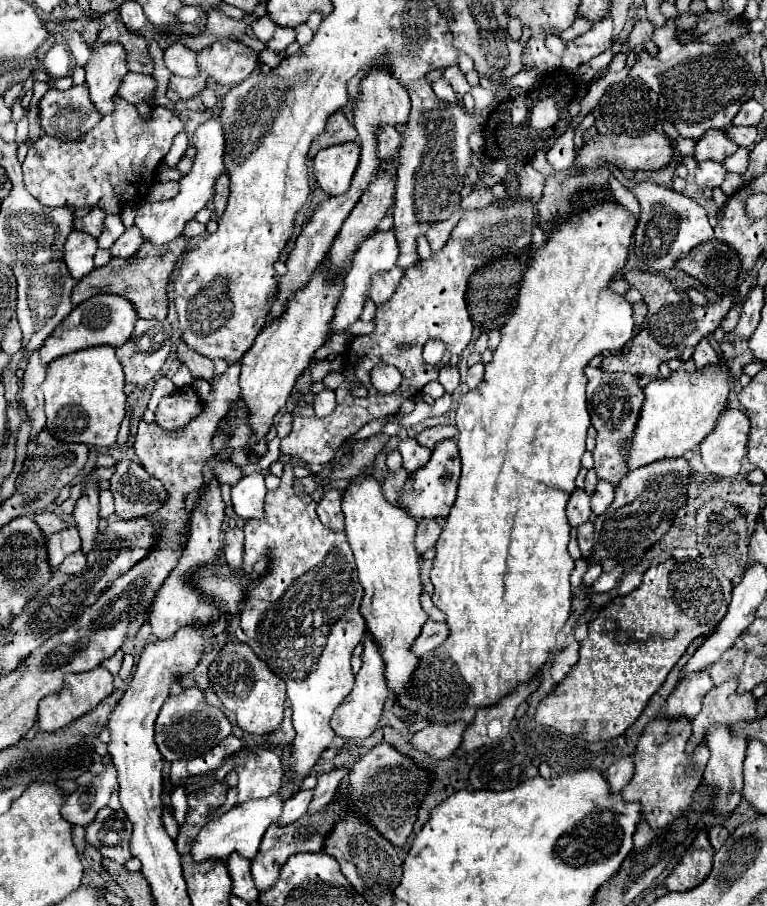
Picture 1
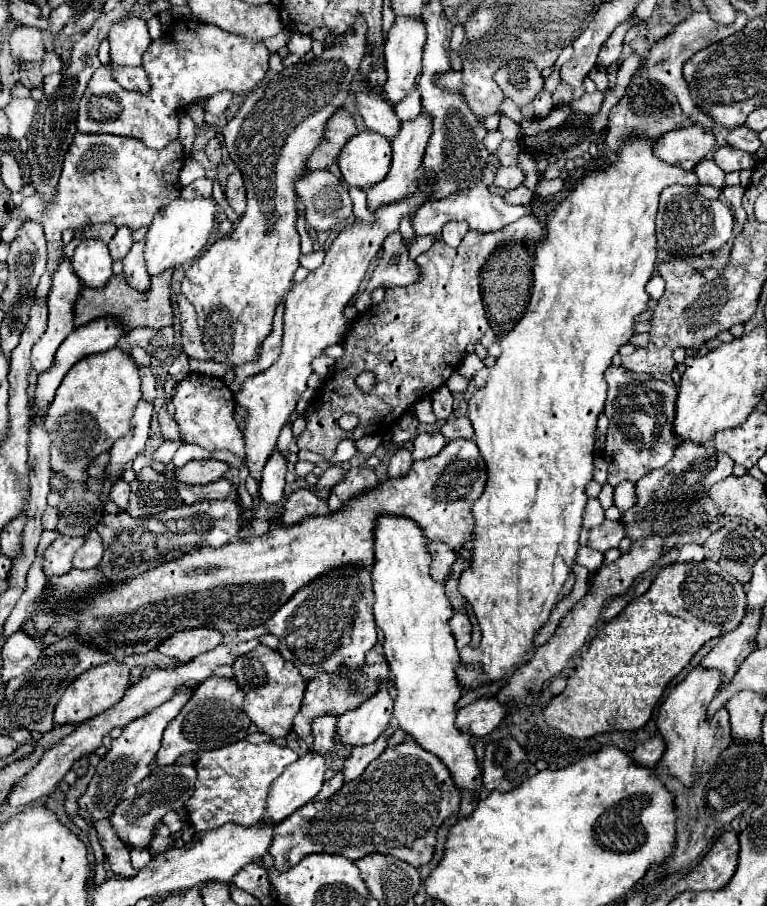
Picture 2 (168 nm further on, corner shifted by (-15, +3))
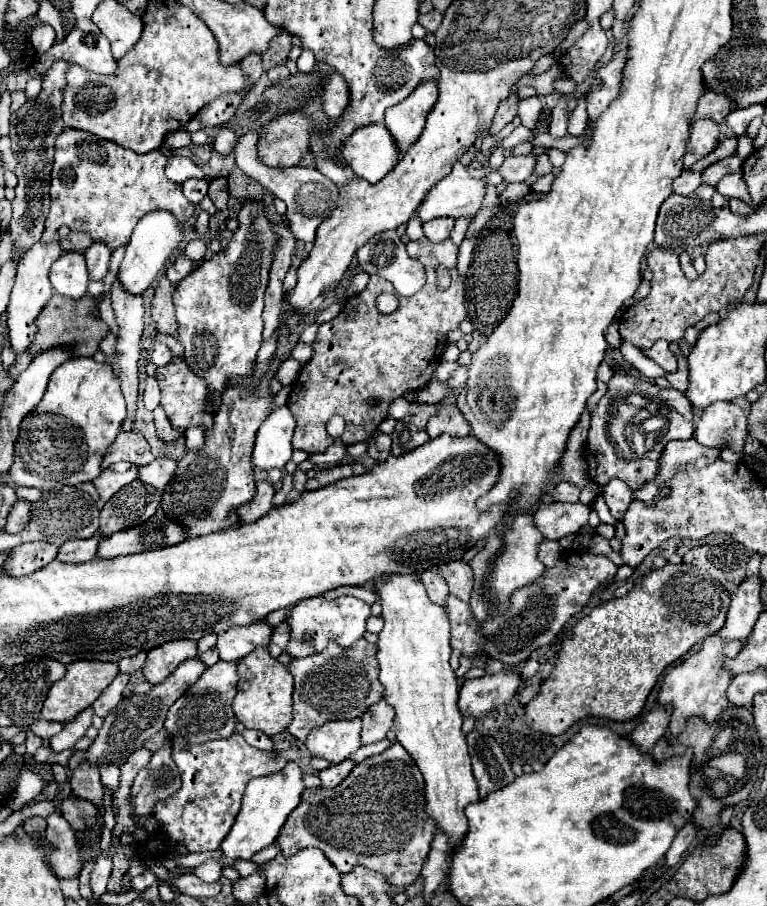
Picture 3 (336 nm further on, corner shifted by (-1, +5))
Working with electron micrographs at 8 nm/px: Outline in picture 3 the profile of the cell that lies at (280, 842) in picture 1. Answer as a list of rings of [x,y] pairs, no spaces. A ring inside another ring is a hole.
[[[395,742],[383,754],[365,758],[359,762],[349,776],[333,790],[325,788],[307,788],[301,796],[301,804],[289,814],[285,820],[285,828],[281,828],[281,836],[277,836],[275,846],[279,846],[283,856],[295,854],[303,848],[321,848],[325,856],[337,866],[339,872],[349,872],[353,866],[363,864],[371,870],[381,872],[393,884],[393,888],[407,888],[421,872],[425,856],[429,854],[431,840],[435,836],[437,824],[425,812],[425,780],[419,772],[415,760],[409,752]]]

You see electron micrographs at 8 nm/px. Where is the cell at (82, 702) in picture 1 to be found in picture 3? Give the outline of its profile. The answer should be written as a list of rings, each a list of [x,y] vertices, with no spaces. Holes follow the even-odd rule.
[[[93,660],[71,662],[67,666],[67,674],[51,686],[51,690],[45,698],[45,706],[43,706],[41,716],[45,720],[51,720],[51,722],[69,722],[69,720],[73,720],[79,712],[89,708],[101,696],[101,692],[113,682],[117,672],[119,672],[119,668],[117,668],[115,662],[93,662]]]

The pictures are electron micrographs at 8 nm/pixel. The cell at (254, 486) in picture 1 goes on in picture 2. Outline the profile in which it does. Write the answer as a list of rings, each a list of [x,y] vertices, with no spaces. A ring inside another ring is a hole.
[[[275,446],[273,454],[269,456],[269,460],[263,466],[263,480],[261,480],[261,498],[269,504],[275,504],[281,500],[283,496],[283,488],[285,488],[285,472],[287,472],[287,460],[281,454],[281,450]]]

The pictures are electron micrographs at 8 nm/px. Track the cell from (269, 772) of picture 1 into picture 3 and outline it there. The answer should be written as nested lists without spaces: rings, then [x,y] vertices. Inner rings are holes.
[[[233,732],[225,740],[211,740],[211,742],[205,742],[205,744],[189,744],[187,740],[173,738],[171,752],[173,752],[173,760],[177,762],[177,768],[179,768],[181,788],[173,796],[169,796],[167,800],[159,800],[157,806],[155,806],[155,818],[161,824],[163,840],[161,840],[161,834],[157,834],[157,836],[151,836],[147,840],[147,844],[139,846],[139,852],[149,854],[149,856],[155,856],[157,850],[167,852],[167,846],[173,844],[173,842],[185,844],[189,852],[207,852],[207,850],[221,848],[221,842],[229,834],[229,830],[235,822],[235,816],[241,808],[241,796],[245,792],[247,782],[255,776],[265,776],[265,774],[279,772],[287,764],[287,760],[283,758],[281,752],[263,752],[259,748],[253,748],[243,740],[243,736],[239,732]]]

